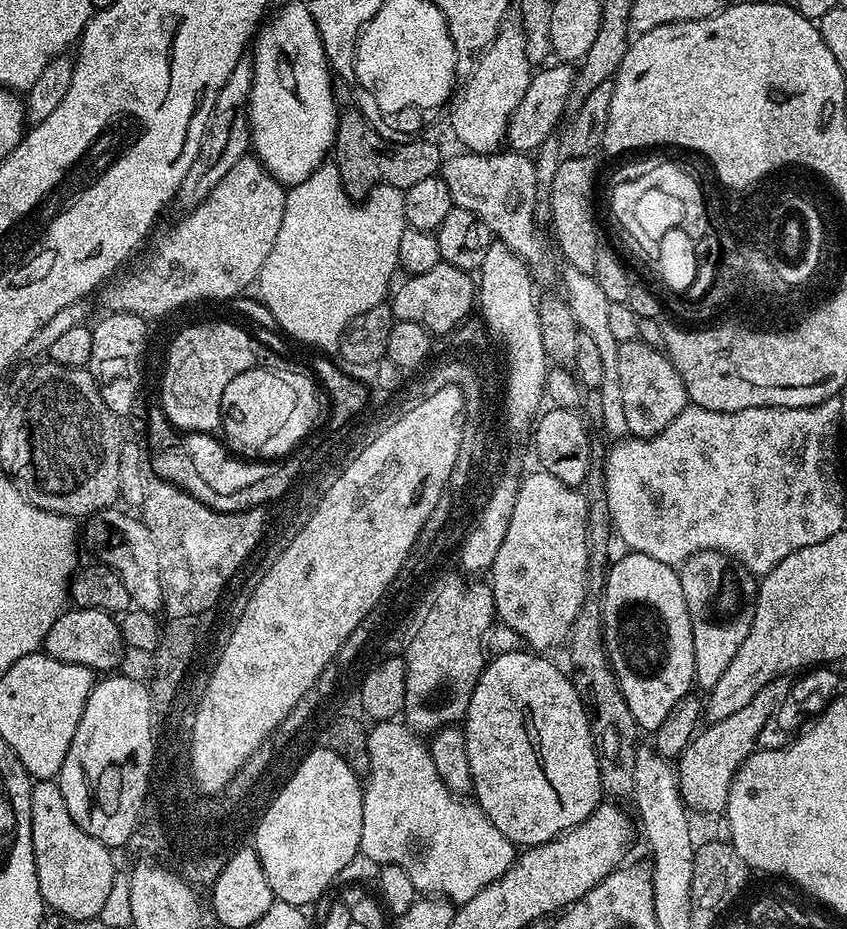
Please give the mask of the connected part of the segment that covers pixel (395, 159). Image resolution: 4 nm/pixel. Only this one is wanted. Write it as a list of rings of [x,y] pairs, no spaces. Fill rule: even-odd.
[[[341,111],[336,121],[334,162],[344,173],[347,185],[359,188],[365,181],[380,182],[403,190],[414,186],[414,182],[422,182],[422,178],[430,178],[439,173],[442,159],[430,142],[423,138],[387,140],[378,129],[368,125],[362,113],[356,111]]]

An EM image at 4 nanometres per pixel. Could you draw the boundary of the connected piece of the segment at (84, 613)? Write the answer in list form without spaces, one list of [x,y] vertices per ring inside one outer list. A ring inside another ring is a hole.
[[[72,606],[56,619],[54,626],[50,626],[50,634],[46,634],[42,648],[58,662],[86,666],[96,674],[108,674],[119,669],[126,645],[117,617],[113,613]]]

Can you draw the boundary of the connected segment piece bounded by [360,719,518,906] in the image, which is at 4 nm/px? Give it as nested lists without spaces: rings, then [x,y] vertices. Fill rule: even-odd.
[[[394,719],[373,723],[371,727],[367,729],[368,770],[363,785],[360,851],[381,866],[402,866],[410,874],[417,893],[443,898],[456,906],[470,902],[474,894],[490,886],[490,882],[506,874],[510,865],[515,864],[517,845],[486,818],[479,804],[461,798],[444,785],[442,778],[438,778],[438,770],[434,770],[434,758],[430,758],[427,743],[407,724]]]

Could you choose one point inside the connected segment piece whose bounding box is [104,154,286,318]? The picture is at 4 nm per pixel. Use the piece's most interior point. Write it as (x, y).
(215, 250)

